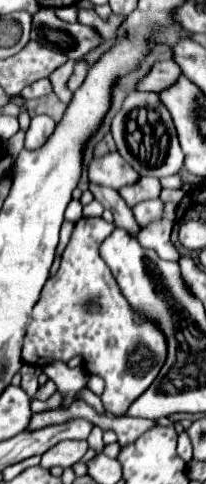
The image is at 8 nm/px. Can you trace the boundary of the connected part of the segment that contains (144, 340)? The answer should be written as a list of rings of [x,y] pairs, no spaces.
[[[81,217],[75,223],[61,265],[57,273],[47,279],[33,309],[33,319],[23,339],[23,361],[35,365],[35,357],[39,357],[43,363],[67,363],[81,355],[87,375],[99,375],[105,381],[101,395],[105,411],[123,415],[159,375],[167,359],[167,341],[151,321],[143,321],[139,313],[131,317],[131,305],[99,257],[99,243],[113,227],[113,223],[101,217]]]

